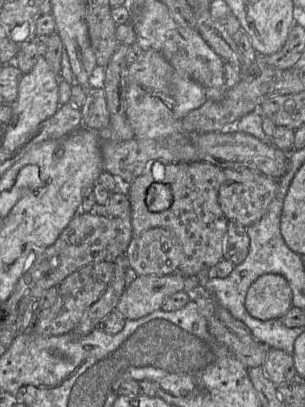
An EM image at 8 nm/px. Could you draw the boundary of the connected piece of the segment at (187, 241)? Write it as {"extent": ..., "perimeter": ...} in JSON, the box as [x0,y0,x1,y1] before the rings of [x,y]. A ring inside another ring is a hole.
{"extent":[121,161,228,278],"perimeter":[[[203,161],[164,164],[163,172],[152,172],[147,166],[143,173],[129,185],[123,185],[121,192],[126,194],[131,205],[133,237],[138,237],[152,228],[165,228],[178,239],[183,260],[178,272],[184,277],[193,278],[204,269],[212,269],[223,260],[224,244],[227,235],[228,219],[223,214],[218,191],[225,179],[222,168]],[[154,182],[168,185],[172,191],[171,206],[162,212],[153,213],[146,205],[146,192]]]}

